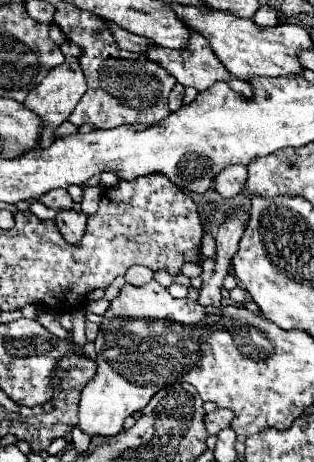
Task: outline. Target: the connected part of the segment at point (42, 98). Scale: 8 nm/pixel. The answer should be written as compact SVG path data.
M64 61L62 65L56 65L42 79L42 83L28 93L24 105L28 109L32 109L34 113L38 113L38 117L42 117L44 123L42 143L40 143L42 147L50 147L54 143L54 139L56 139L54 137L54 129L68 119L68 115L74 111L76 103L82 99L84 93L86 93L86 79L84 79L84 73L82 73L78 61Z

